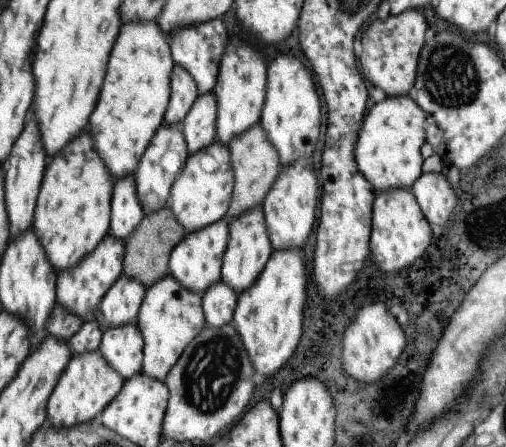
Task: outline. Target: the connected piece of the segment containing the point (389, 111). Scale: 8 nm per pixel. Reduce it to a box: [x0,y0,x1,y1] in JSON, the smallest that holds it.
[354,94,426,193]

